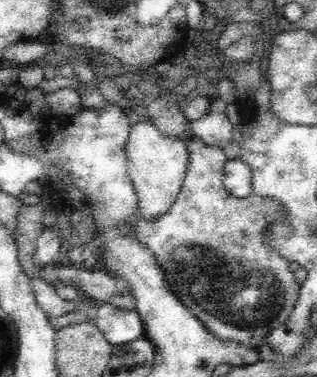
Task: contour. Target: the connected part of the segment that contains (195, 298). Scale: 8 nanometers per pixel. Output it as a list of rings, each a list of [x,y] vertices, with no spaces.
[[[195,136],[185,138],[185,145],[187,145],[187,149],[189,149],[189,166],[181,190],[175,202],[173,202],[171,209],[157,220],[147,221],[145,219],[136,218],[131,228],[136,230],[137,241],[153,253],[157,265],[159,265],[161,271],[163,271],[163,277],[167,280],[169,289],[177,295],[177,298],[179,298],[187,308],[193,311],[193,314],[211,330],[212,334],[223,340],[234,340],[239,344],[246,344],[247,346],[256,348],[260,344],[263,344],[264,338],[270,332],[273,332],[275,328],[279,328],[279,325],[285,324],[285,320],[289,318],[289,314],[291,314],[297,302],[301,288],[301,284],[297,283],[295,279],[295,273],[289,268],[290,262],[286,258],[283,258],[279,254],[279,251],[270,243],[270,228],[285,217],[285,207],[283,207],[283,204],[277,199],[271,196],[257,196],[252,192],[245,198],[237,198],[229,194],[223,187],[223,168],[227,160],[225,151],[215,145],[205,144],[200,138]]]

